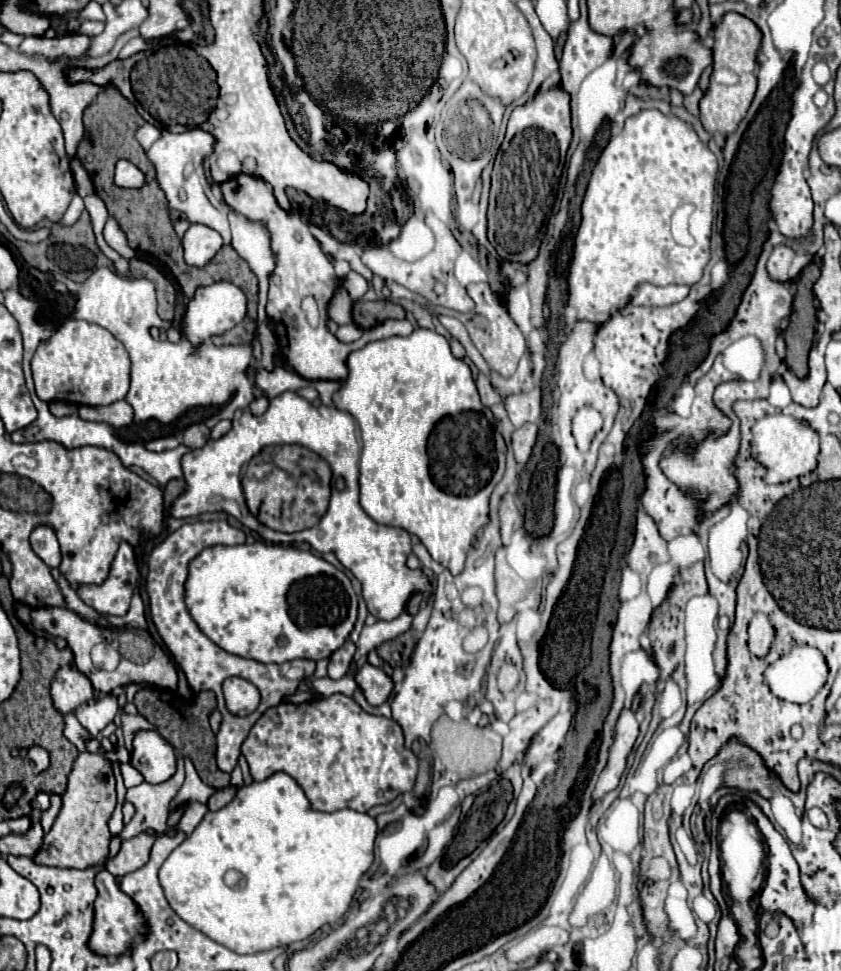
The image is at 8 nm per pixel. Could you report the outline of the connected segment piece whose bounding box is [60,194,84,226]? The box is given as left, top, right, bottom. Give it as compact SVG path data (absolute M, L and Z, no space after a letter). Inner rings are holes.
M76 194L76 196L72 198L72 202L70 202L70 206L68 206L68 210L66 210L66 214L64 214L64 218L62 218L60 222L62 222L64 226L72 226L72 224L80 218L82 210L84 210L84 202L82 202L82 198Z

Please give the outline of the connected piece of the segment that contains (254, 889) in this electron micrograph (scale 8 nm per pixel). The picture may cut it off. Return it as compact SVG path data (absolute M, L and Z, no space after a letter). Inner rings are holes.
M276 772L270 778L262 780L262 782L252 782L248 786L242 786L236 794L236 798L220 808L218 812L206 812L206 816L202 818L202 822L194 828L194 832L166 858L166 862L160 868L160 884L164 888L166 900L172 906L172 910L190 926L194 926L196 930L204 932L208 938L212 938L214 942L238 952L238 954L256 954L256 952L264 952L264 950L272 950L278 946L288 946L296 940L306 940L308 936L312 936L318 928L322 928L324 924L336 924L342 914L348 910L354 892L358 888L358 882L362 878L362 874L370 868L370 864L374 862L374 838L376 838L378 826L376 820L370 818L368 814L362 812L354 812L354 810L338 810L338 812L314 812L310 810L308 798L304 794L304 790L296 784L296 780L292 776L288 776L286 772Z

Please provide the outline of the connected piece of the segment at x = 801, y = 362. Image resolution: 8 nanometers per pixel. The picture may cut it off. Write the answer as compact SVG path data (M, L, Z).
M814 262L802 268L794 292L794 304L792 304L792 314L788 318L788 328L784 330L784 342L786 342L784 362L798 378L804 378L808 374L808 352L812 348L814 332L816 332L814 328L816 308L814 308L812 286L818 274L820 268Z

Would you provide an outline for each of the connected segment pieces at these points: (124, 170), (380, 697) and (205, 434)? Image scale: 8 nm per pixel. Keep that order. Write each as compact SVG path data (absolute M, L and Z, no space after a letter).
M118 162L116 166L116 184L122 188L134 188L134 186L142 186L144 182L144 174L132 164L132 162Z
M364 664L358 674L356 674L356 684L360 686L360 690L364 692L366 700L372 704L372 706L380 706L382 702L388 700L394 684L392 680L376 666L372 664Z
M194 424L184 432L184 446L188 446L190 450L194 448L202 448L206 442L210 440L210 428L206 428L204 424Z

